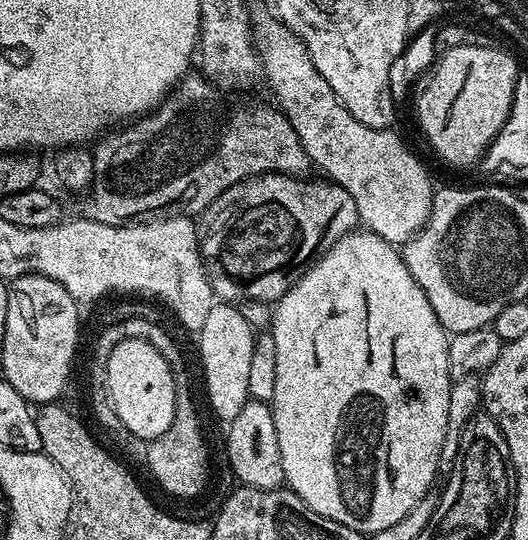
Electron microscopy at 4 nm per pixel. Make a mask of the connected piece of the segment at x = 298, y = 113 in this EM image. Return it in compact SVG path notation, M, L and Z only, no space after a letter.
M273 16L254 23L254 46L257 49L259 66L270 88L277 96L276 103L288 122L295 129L309 161L317 169L321 168L330 181L337 182L355 200L358 221L373 234L387 240L390 245L401 246L421 230L430 215L434 186L427 170L416 156L405 146L394 129L369 128L347 112L347 108L337 101L331 86L311 63L310 54L293 30Z

